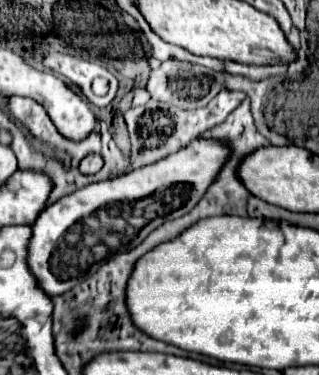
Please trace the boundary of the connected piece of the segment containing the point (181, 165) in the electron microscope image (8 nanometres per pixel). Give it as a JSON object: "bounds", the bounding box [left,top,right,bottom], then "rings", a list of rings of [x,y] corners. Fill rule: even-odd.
{"bounds":[28,139,232,297],"rings":[[[194,139],[192,143],[182,147],[180,151],[176,151],[176,153],[172,153],[172,155],[168,155],[168,157],[164,157],[164,159],[152,163],[152,165],[134,169],[132,173],[110,179],[110,181],[90,183],[88,187],[82,187],[82,189],[58,199],[56,203],[48,205],[38,215],[36,223],[32,225],[32,239],[28,243],[28,267],[36,275],[36,281],[40,283],[40,287],[46,291],[48,297],[62,295],[62,293],[70,291],[72,287],[76,287],[76,283],[80,283],[88,275],[92,275],[98,269],[98,265],[102,263],[102,261],[88,263],[88,267],[84,267],[84,273],[82,273],[80,257],[76,257],[74,247],[70,247],[70,241],[66,241],[66,235],[68,235],[68,231],[74,223],[78,223],[84,217],[90,217],[100,207],[108,207],[108,203],[110,205],[114,205],[114,203],[134,203],[138,199],[160,193],[160,191],[164,191],[172,185],[178,185],[178,183],[190,185],[190,195],[188,195],[188,201],[180,209],[176,209],[168,215],[168,219],[182,217],[202,199],[202,195],[208,191],[208,187],[216,181],[220,167],[224,167],[224,163],[230,159],[230,155],[232,155],[232,147],[226,141]]]}

